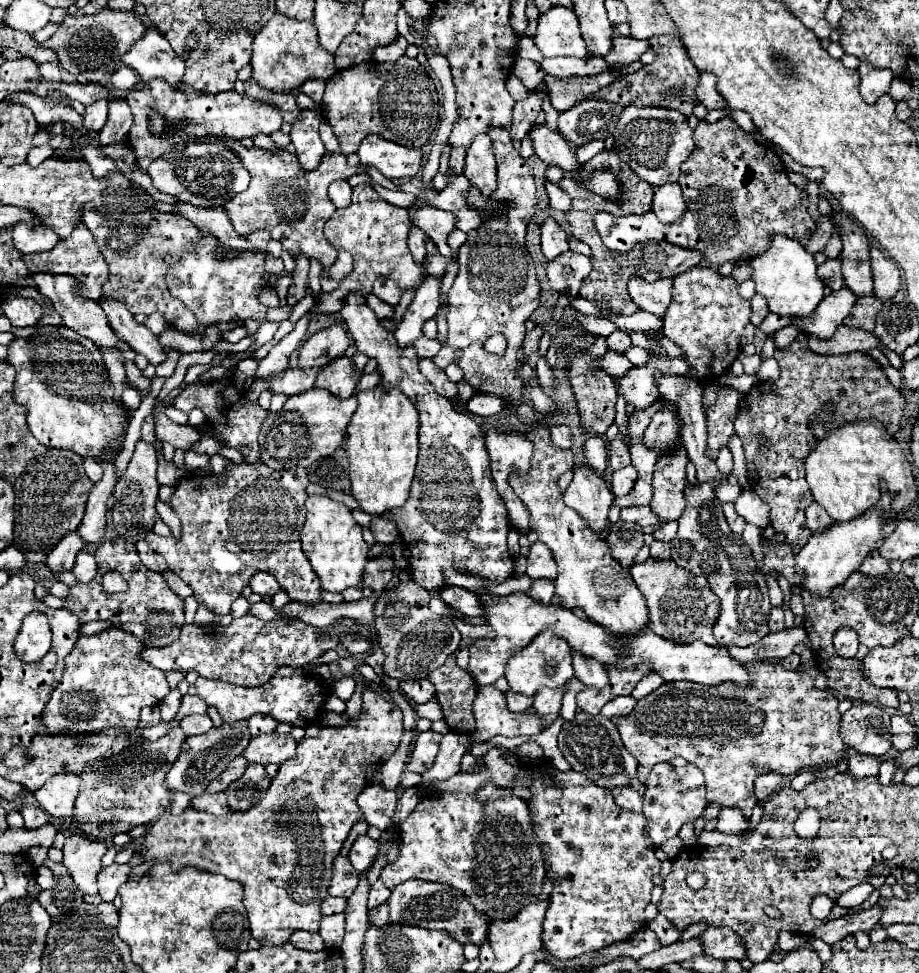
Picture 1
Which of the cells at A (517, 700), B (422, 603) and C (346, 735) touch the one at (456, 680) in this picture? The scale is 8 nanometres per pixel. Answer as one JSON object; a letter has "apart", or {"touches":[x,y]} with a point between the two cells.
{"A":"apart","B":{"touches":[441,665]},"C":"apart"}

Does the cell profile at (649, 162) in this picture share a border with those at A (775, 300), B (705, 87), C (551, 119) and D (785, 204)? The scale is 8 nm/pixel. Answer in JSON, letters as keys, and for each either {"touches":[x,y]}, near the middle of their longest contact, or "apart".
{"A":"apart","B":"apart","C":"apart","D":{"touches":[688,156]}}

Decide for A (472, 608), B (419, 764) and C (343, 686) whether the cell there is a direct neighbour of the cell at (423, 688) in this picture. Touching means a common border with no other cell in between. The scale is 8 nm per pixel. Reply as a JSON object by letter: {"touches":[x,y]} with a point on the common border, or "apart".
{"A":"apart","B":"apart","C":"apart"}

